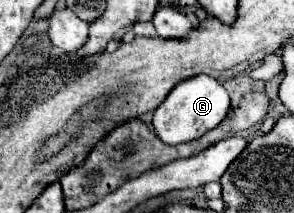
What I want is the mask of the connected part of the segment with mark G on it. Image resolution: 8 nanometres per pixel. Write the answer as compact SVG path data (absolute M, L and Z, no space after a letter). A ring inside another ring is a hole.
M199 74L193 78L181 80L169 92L169 96L157 106L157 110L153 112L153 128L155 128L155 134L169 146L191 142L201 138L211 128L215 128L227 116L229 106L231 106L229 94L223 88L223 84L219 84L215 78L207 74Z

